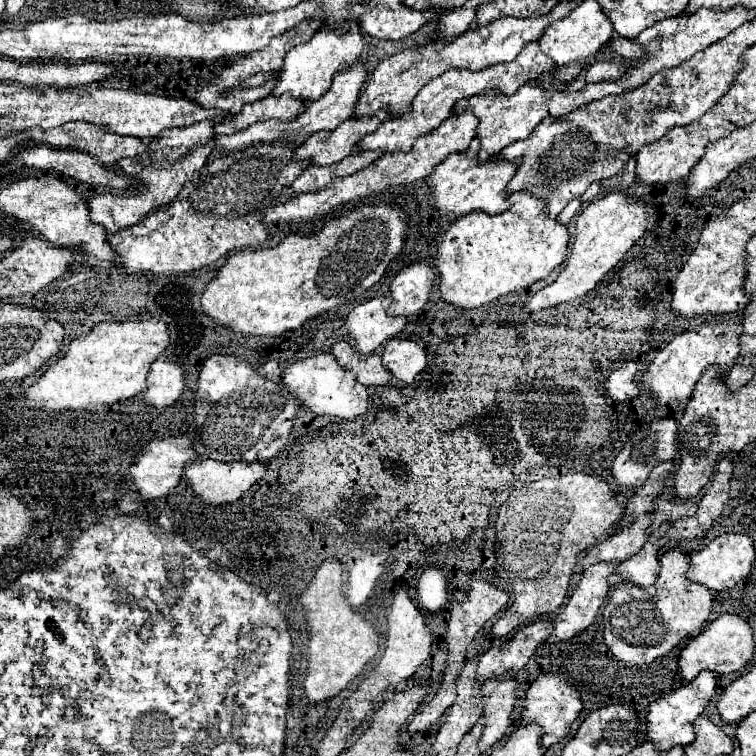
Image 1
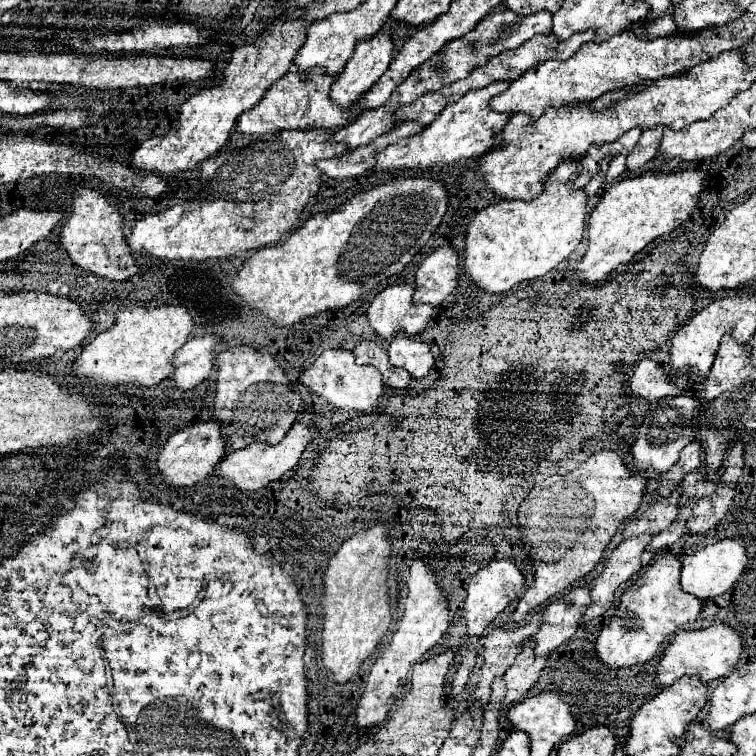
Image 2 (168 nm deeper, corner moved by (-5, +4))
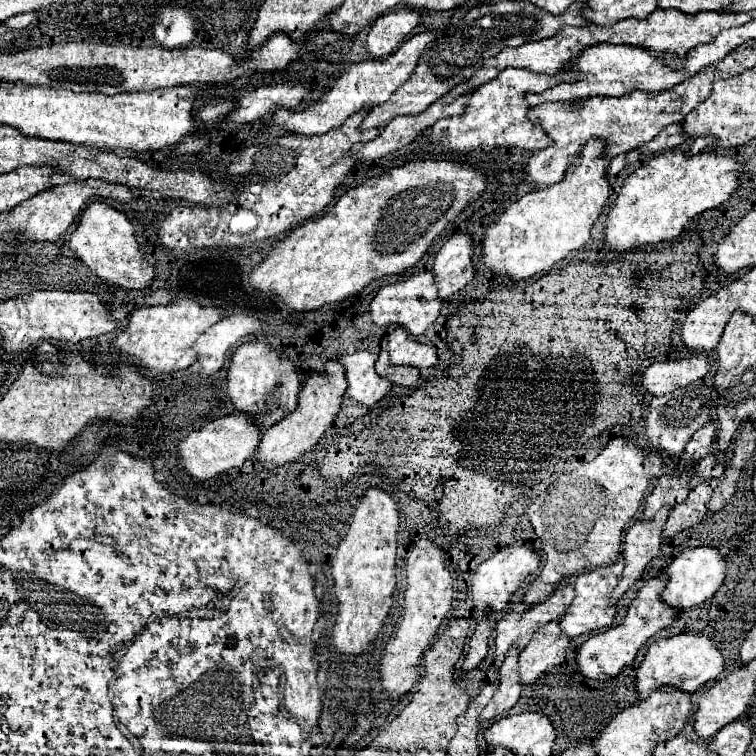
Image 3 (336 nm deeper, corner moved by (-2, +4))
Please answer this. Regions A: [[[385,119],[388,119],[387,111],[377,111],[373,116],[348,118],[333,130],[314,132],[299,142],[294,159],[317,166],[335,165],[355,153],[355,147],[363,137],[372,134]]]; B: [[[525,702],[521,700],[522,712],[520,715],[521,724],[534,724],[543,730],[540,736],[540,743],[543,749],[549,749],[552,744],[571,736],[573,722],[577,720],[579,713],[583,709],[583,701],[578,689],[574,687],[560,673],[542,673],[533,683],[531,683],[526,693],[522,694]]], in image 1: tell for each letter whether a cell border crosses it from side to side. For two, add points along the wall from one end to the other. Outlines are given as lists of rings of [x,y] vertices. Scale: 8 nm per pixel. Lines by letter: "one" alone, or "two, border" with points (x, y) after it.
A: one
B: one

